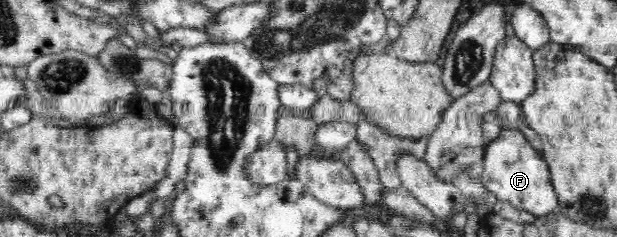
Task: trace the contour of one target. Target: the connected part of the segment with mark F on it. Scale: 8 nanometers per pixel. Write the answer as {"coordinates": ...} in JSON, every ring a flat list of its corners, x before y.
{"coordinates":[[503,129,497,139,486,145,482,161,481,183,491,198,509,202,513,211,521,209,536,218,558,212,557,192,551,183,547,160,520,130]]}

